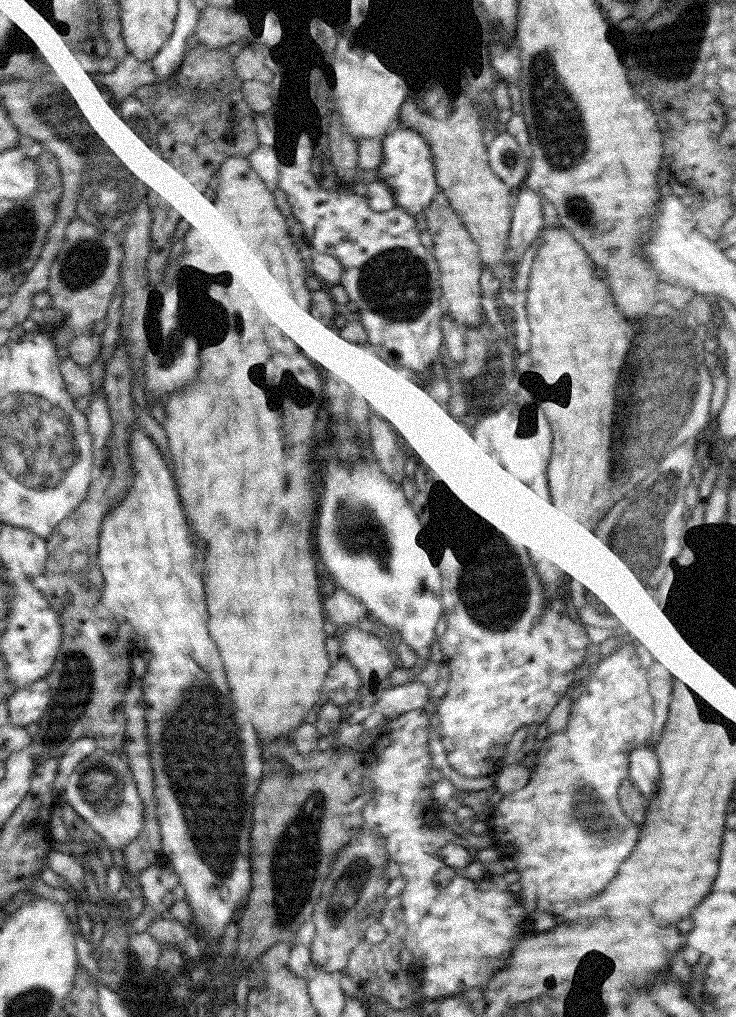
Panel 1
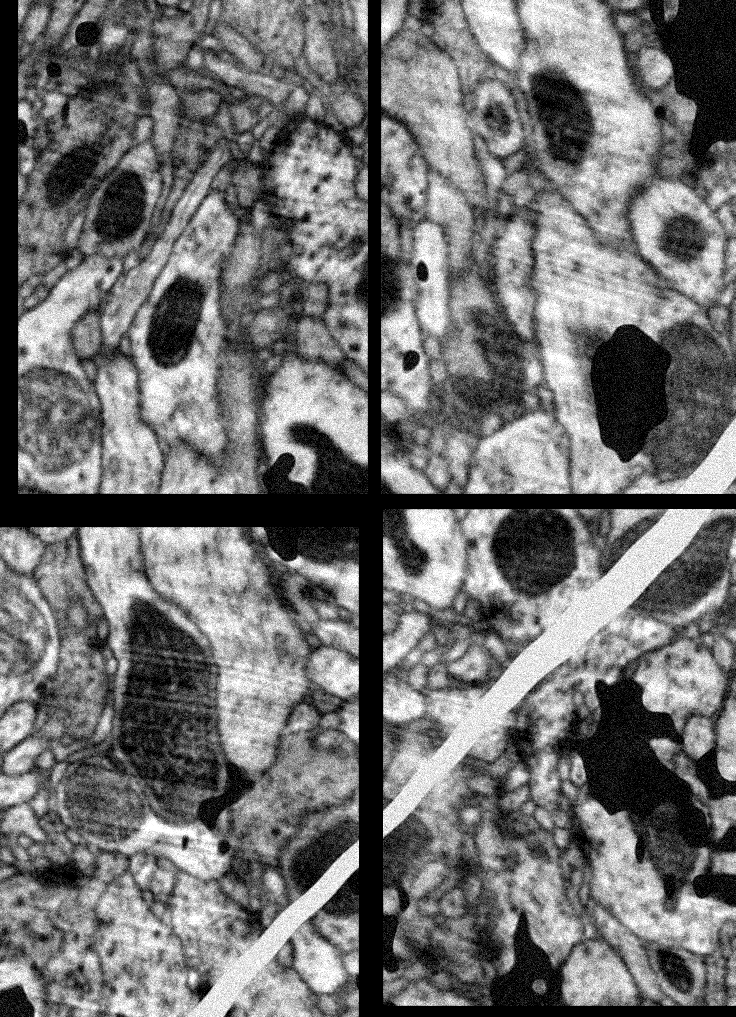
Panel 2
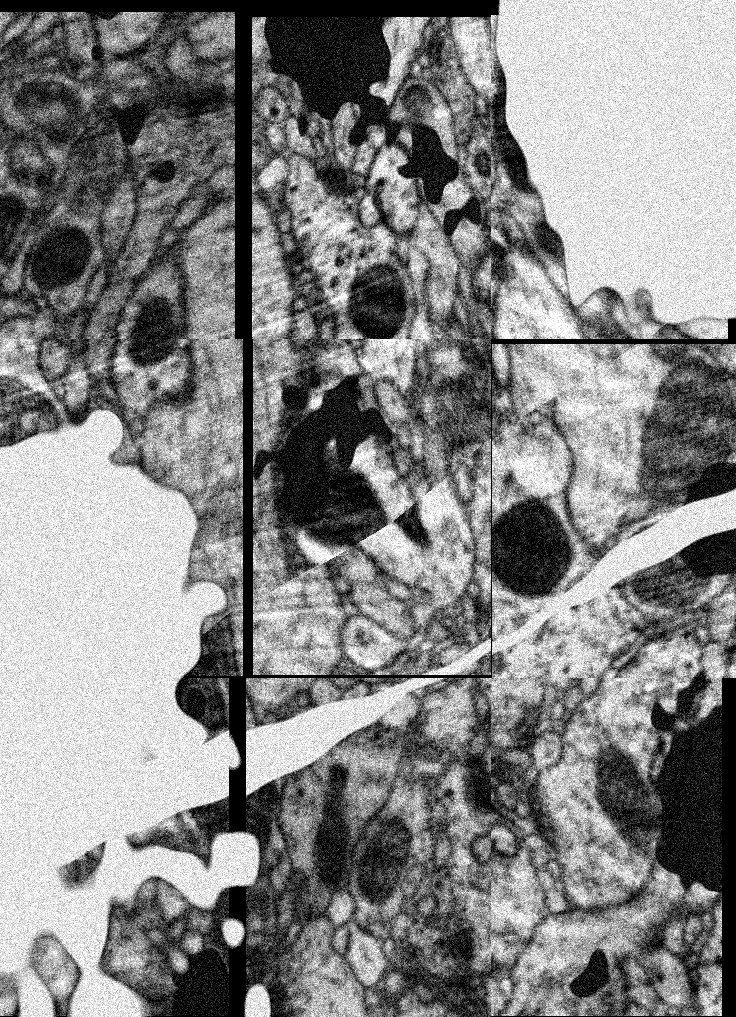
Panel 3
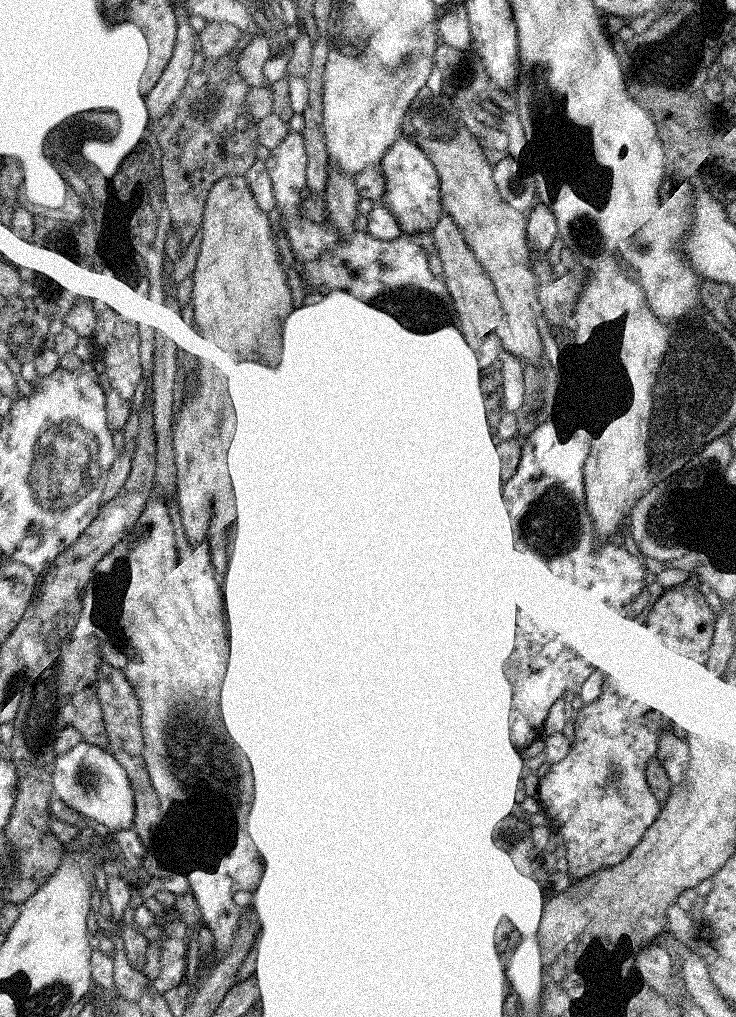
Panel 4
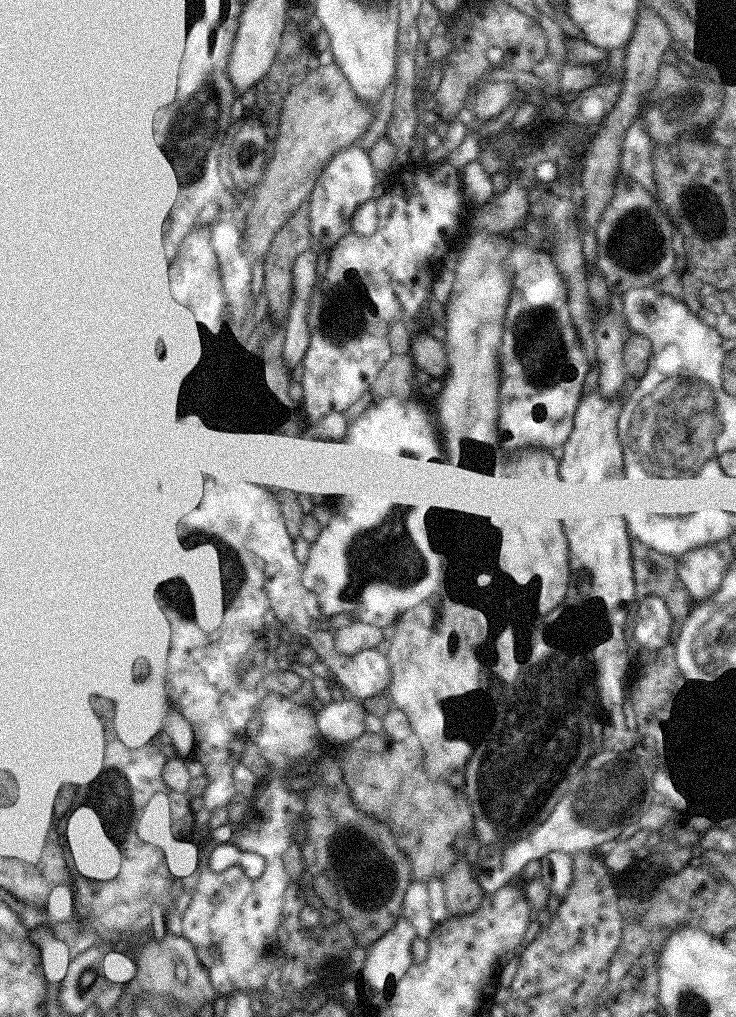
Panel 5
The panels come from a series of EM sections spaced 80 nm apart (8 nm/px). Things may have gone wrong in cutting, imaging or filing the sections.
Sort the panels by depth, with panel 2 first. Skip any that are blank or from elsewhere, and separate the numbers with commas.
2, 5, 3, 1, 4

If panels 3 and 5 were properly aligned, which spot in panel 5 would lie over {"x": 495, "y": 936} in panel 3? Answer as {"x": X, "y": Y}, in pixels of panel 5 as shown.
{"x": 228, "y": 952}

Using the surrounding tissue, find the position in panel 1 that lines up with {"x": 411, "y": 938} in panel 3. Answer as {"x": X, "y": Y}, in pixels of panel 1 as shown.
{"x": 365, "y": 969}

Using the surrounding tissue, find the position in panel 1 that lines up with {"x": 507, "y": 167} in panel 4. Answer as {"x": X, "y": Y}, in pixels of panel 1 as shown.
{"x": 503, "y": 145}

